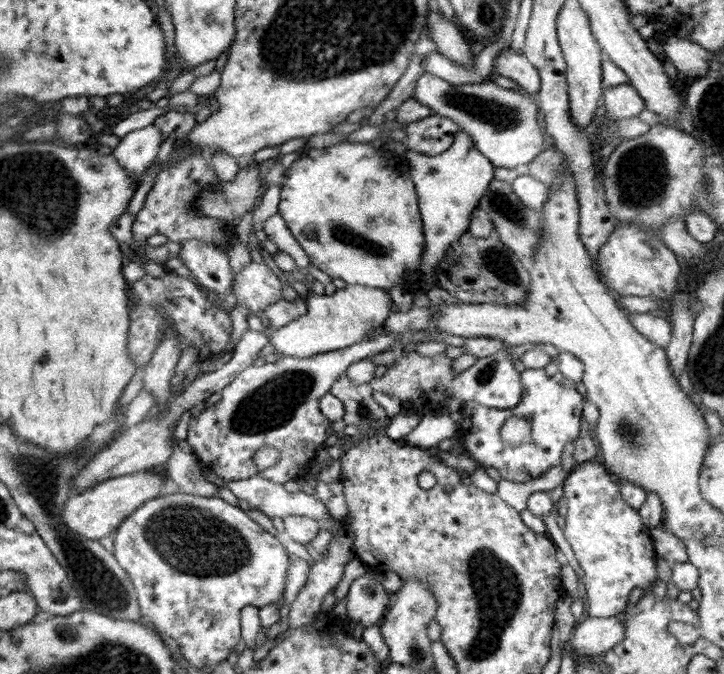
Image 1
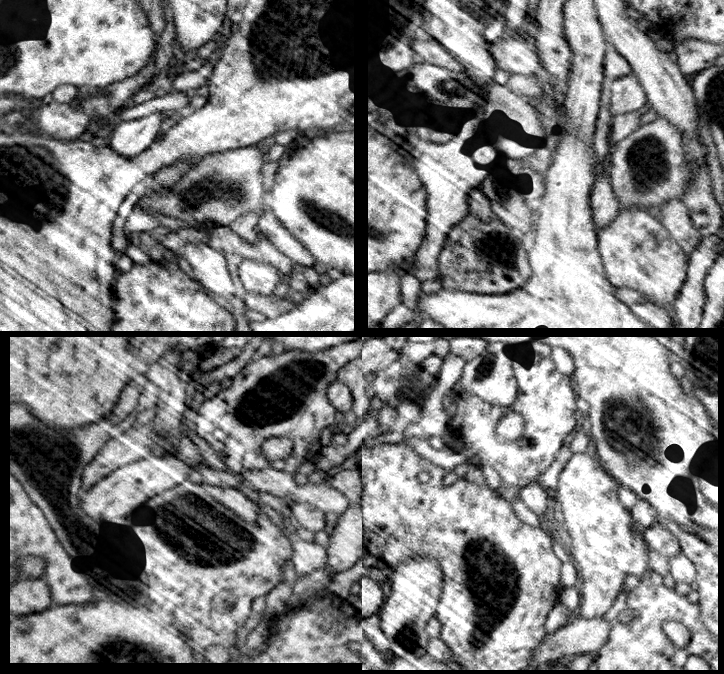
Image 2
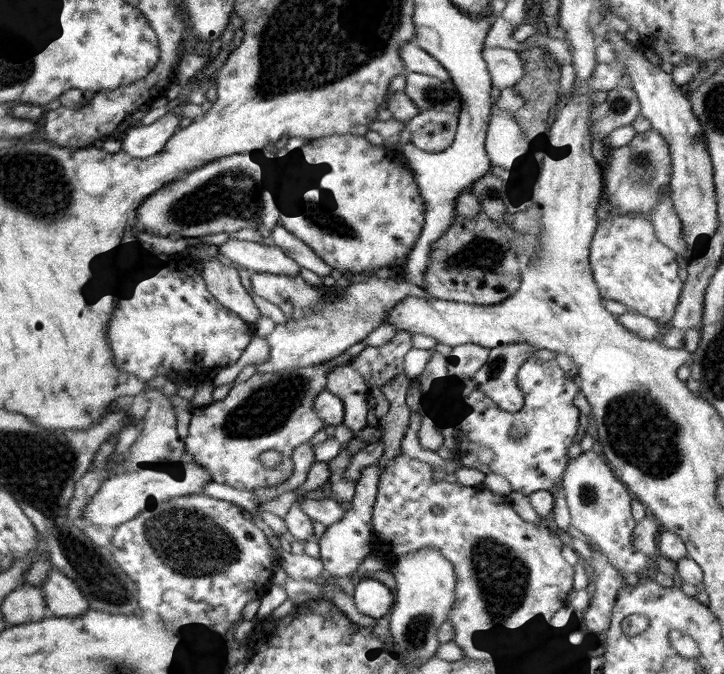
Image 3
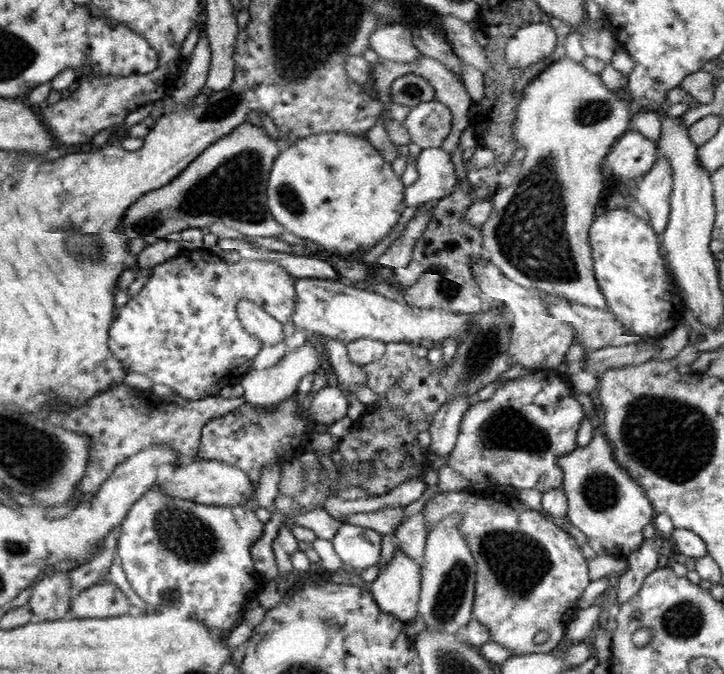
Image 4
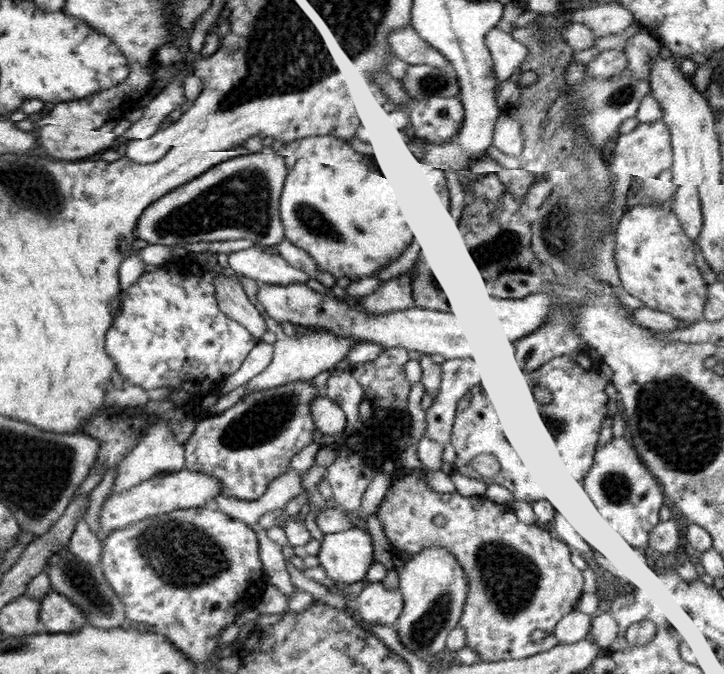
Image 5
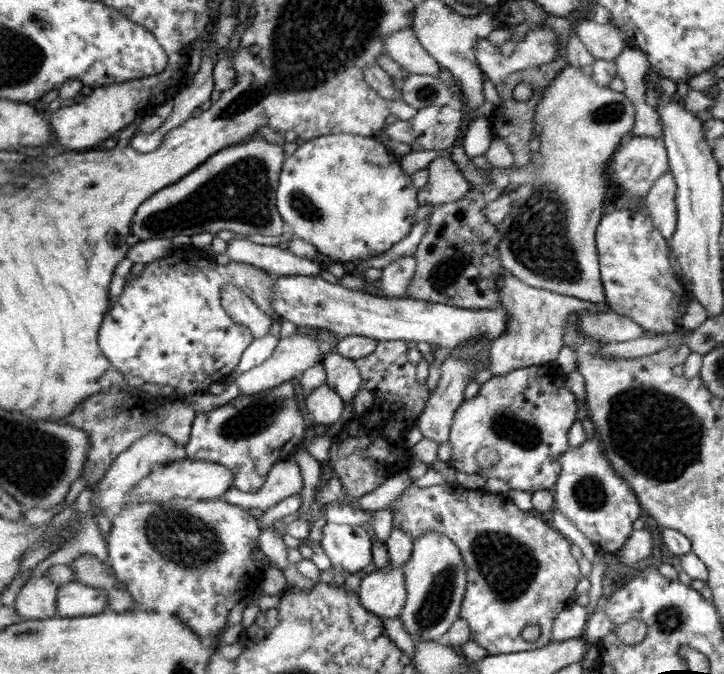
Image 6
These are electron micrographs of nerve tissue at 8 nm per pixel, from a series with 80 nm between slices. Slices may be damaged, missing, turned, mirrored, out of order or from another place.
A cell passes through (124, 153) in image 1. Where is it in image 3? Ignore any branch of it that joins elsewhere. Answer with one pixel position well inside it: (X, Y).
(143, 142)

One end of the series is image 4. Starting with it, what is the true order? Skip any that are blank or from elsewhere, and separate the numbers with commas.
4, 6, 5, 3, 2, 1

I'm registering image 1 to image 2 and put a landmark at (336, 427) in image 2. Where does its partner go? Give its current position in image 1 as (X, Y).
(327, 438)

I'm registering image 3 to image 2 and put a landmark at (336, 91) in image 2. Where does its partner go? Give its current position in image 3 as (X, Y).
(344, 98)

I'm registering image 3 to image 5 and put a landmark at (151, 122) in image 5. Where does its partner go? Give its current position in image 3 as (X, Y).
(179, 114)

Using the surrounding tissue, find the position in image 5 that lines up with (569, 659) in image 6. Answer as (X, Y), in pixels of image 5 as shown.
(576, 664)

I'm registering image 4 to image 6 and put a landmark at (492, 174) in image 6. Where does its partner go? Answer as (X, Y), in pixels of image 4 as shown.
(483, 172)

